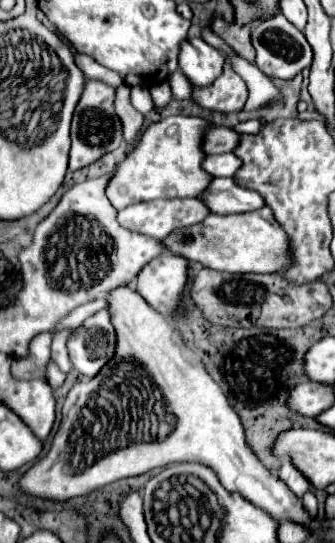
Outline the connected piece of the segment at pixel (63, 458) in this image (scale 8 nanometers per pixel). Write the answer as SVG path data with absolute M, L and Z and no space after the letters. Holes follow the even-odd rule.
M127 284L107 294L107 310L111 314L111 324L115 324L115 356L109 360L109 364L105 364L99 376L77 382L69 390L63 402L61 426L53 436L53 446L47 456L33 464L33 468L21 478L21 488L27 494L61 502L65 498L89 494L107 482L139 476L173 462L201 462L217 472L227 490L243 494L249 502L269 512L275 520L293 520L311 526L311 518L301 500L293 496L293 492L287 490L287 486L275 478L247 446L239 416L229 406L221 388L207 374L205 366L187 358L183 342L173 342L177 334L173 324L163 314L153 310L143 296L139 296L139 292ZM165 424L173 424L173 428L169 432L161 432L159 428Z

